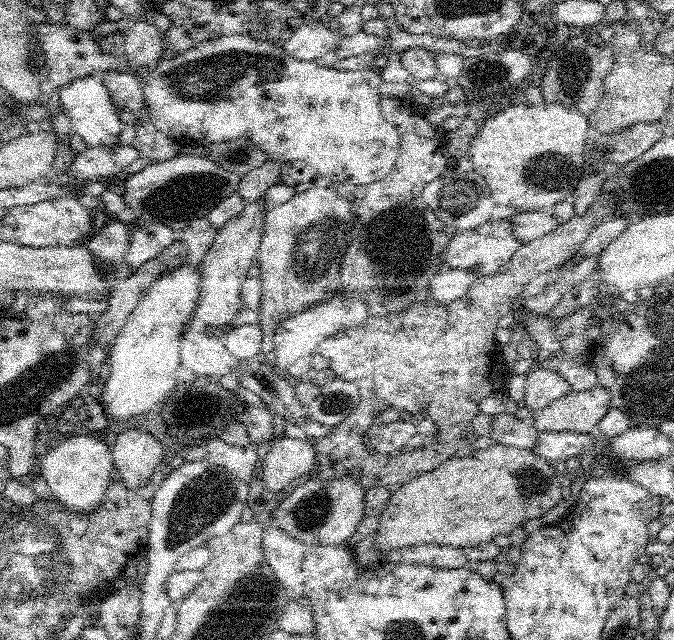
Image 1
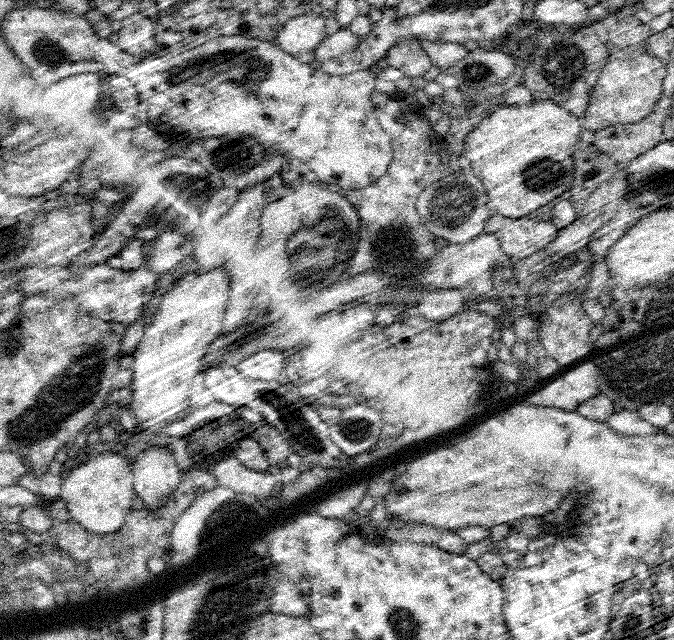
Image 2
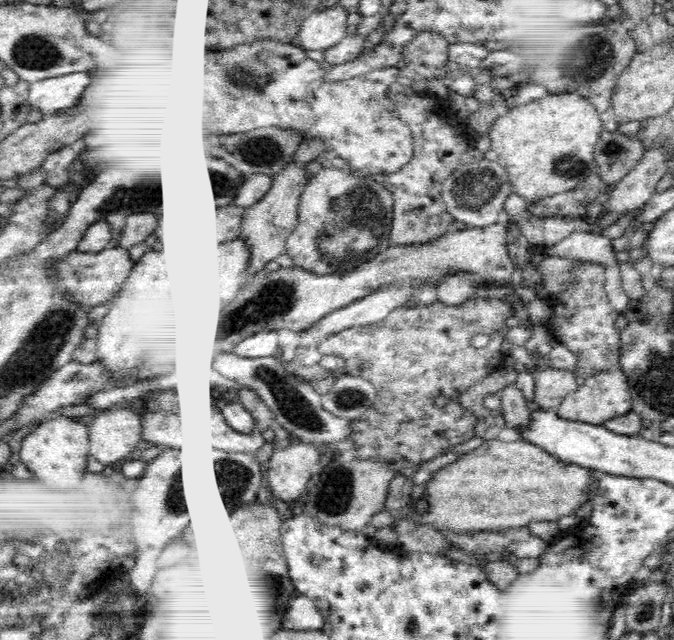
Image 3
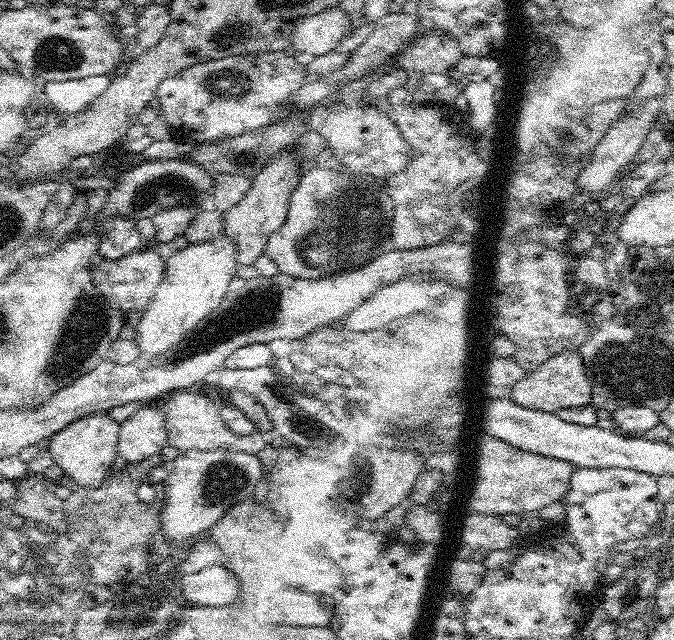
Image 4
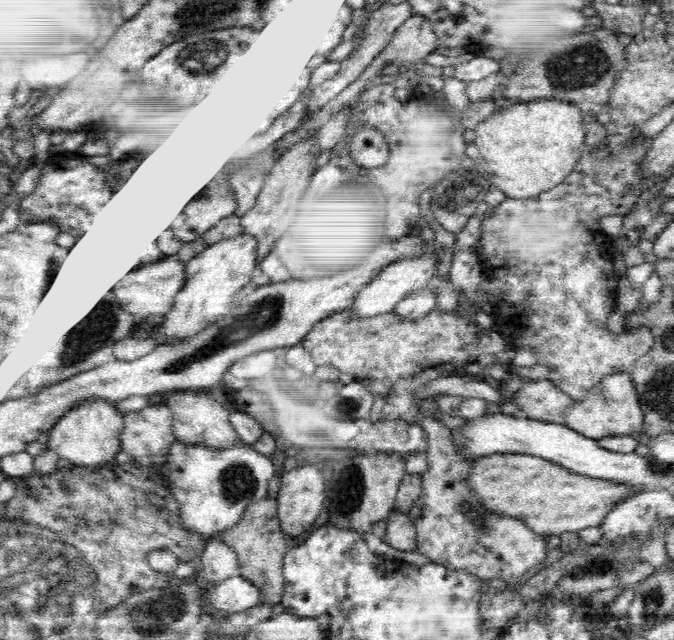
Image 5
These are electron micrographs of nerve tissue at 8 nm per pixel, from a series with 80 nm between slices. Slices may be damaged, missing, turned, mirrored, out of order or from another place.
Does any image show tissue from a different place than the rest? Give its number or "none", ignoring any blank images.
none

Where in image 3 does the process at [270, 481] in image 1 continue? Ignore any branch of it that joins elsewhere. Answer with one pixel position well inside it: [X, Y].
[291, 469]

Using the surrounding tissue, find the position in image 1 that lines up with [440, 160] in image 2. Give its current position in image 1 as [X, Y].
[444, 153]

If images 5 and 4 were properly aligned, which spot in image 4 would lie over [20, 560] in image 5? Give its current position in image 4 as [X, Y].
[8, 554]

